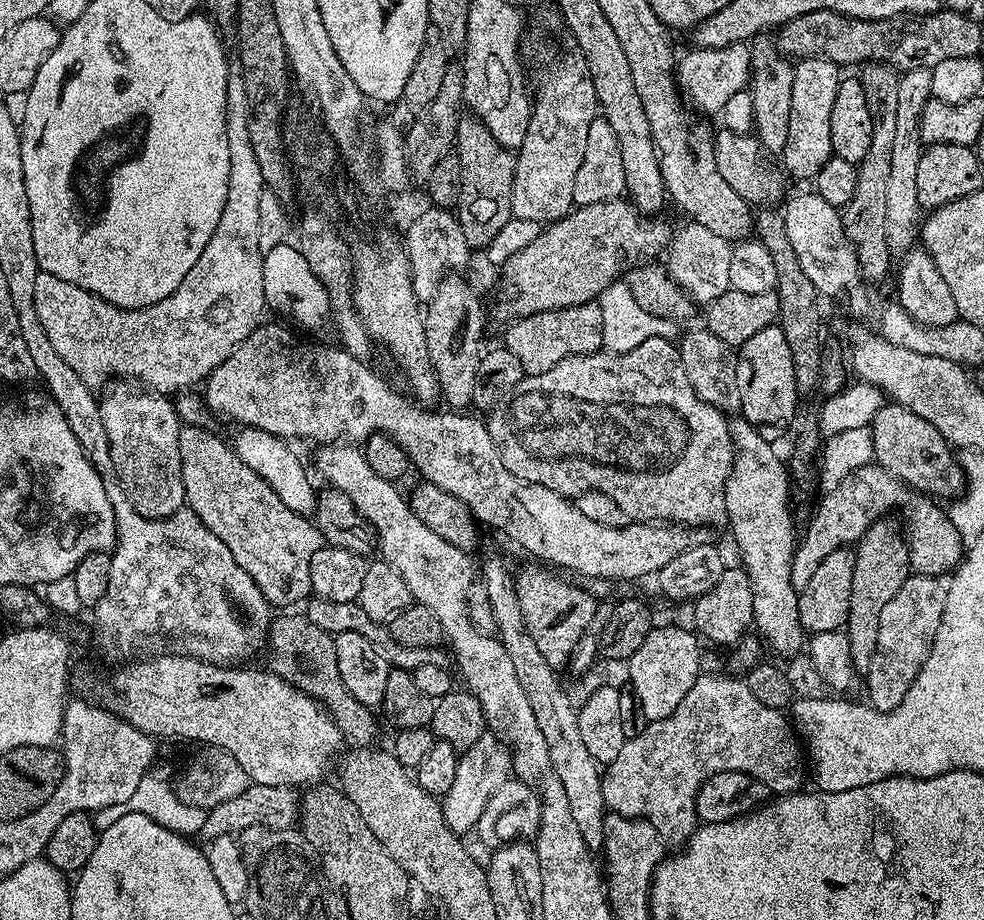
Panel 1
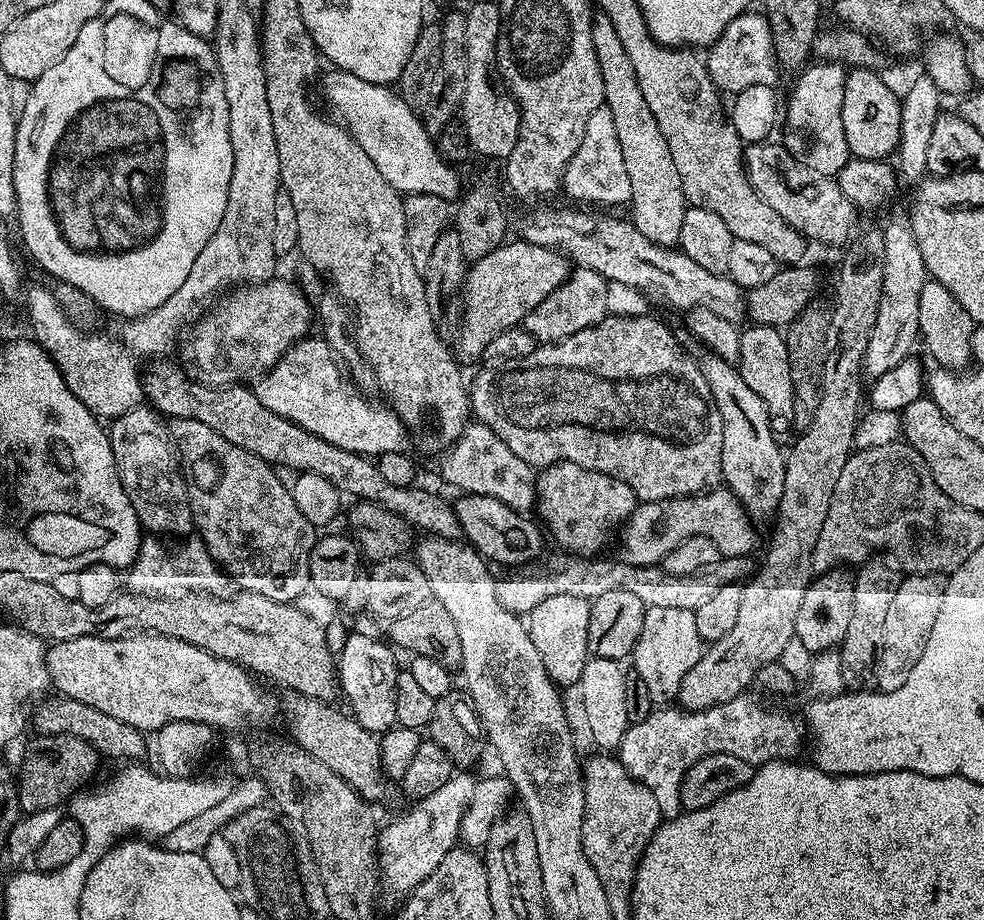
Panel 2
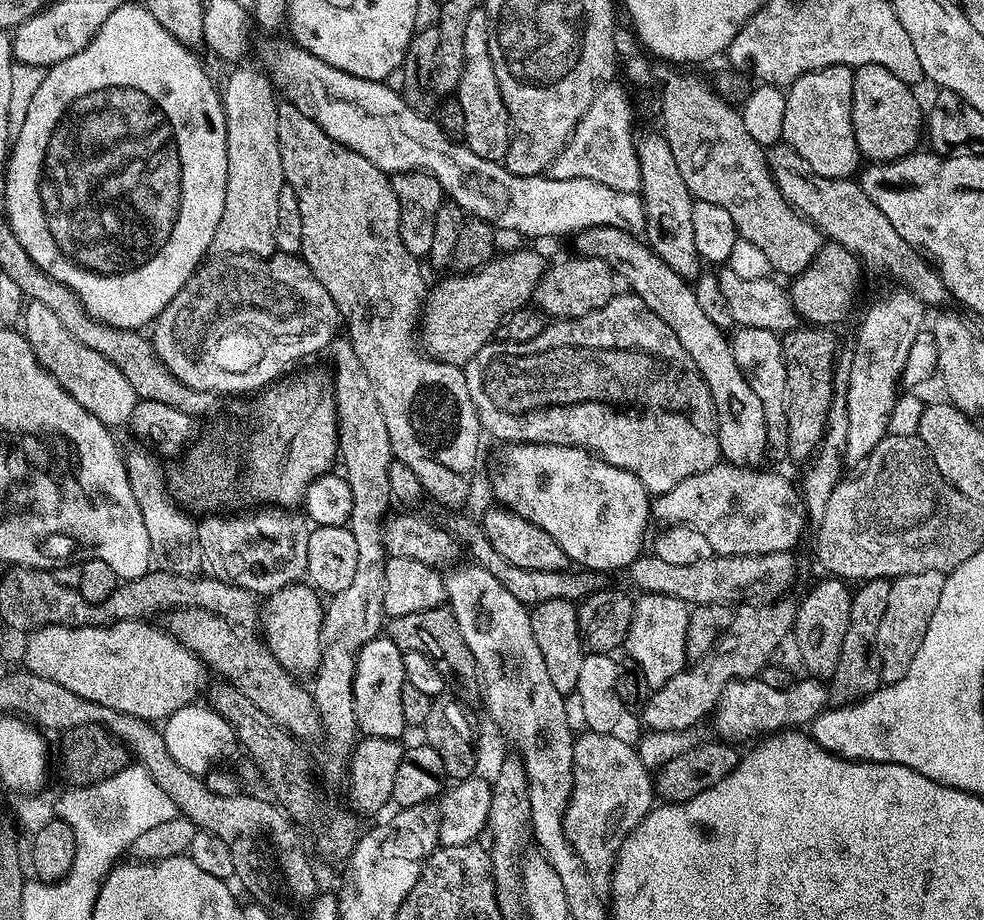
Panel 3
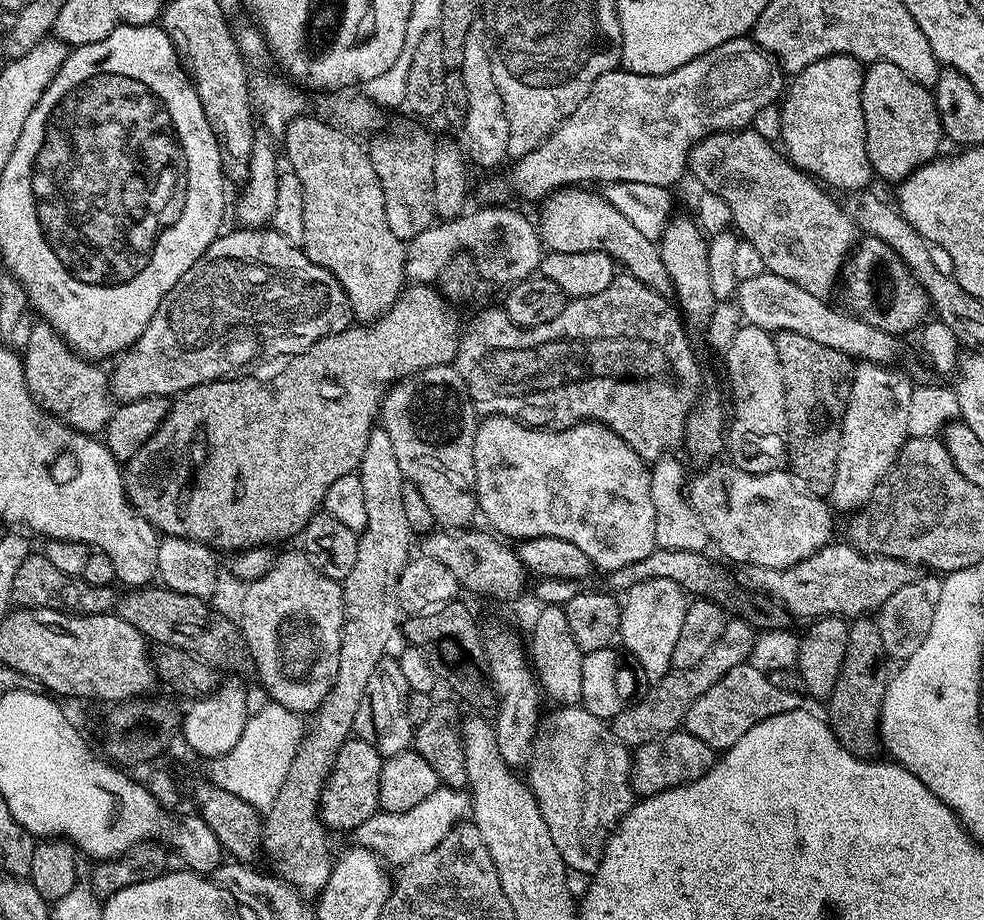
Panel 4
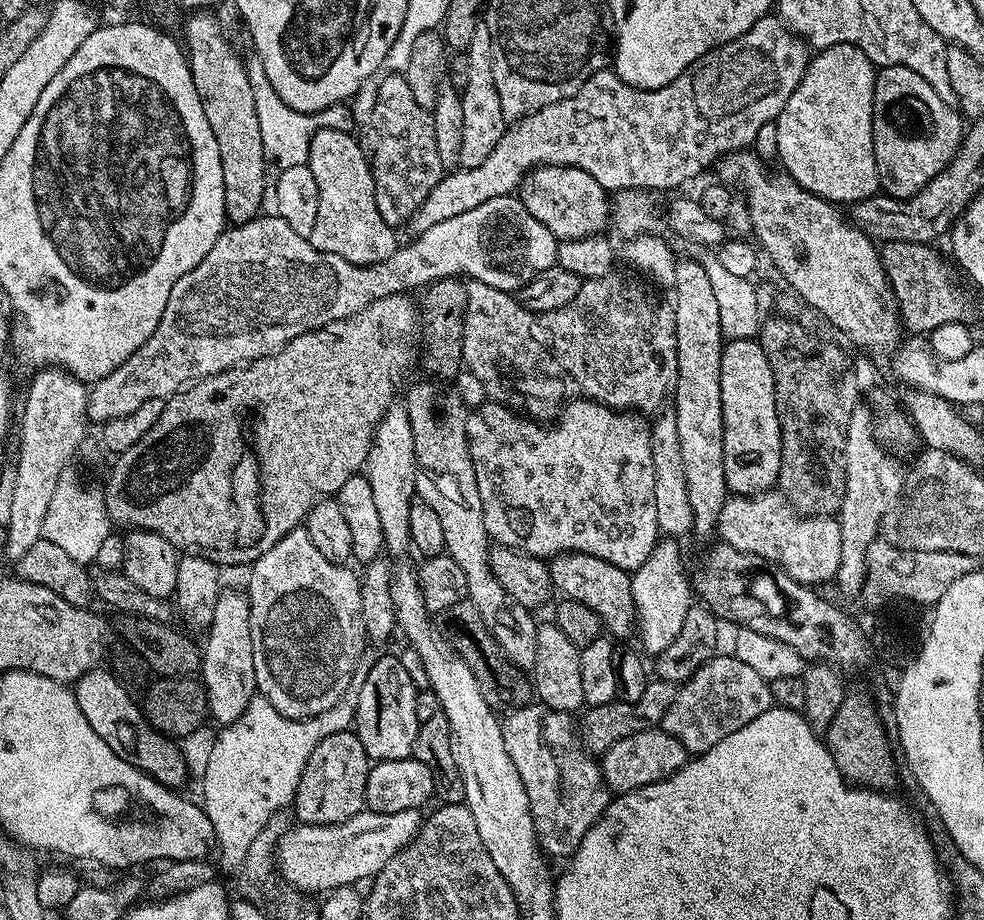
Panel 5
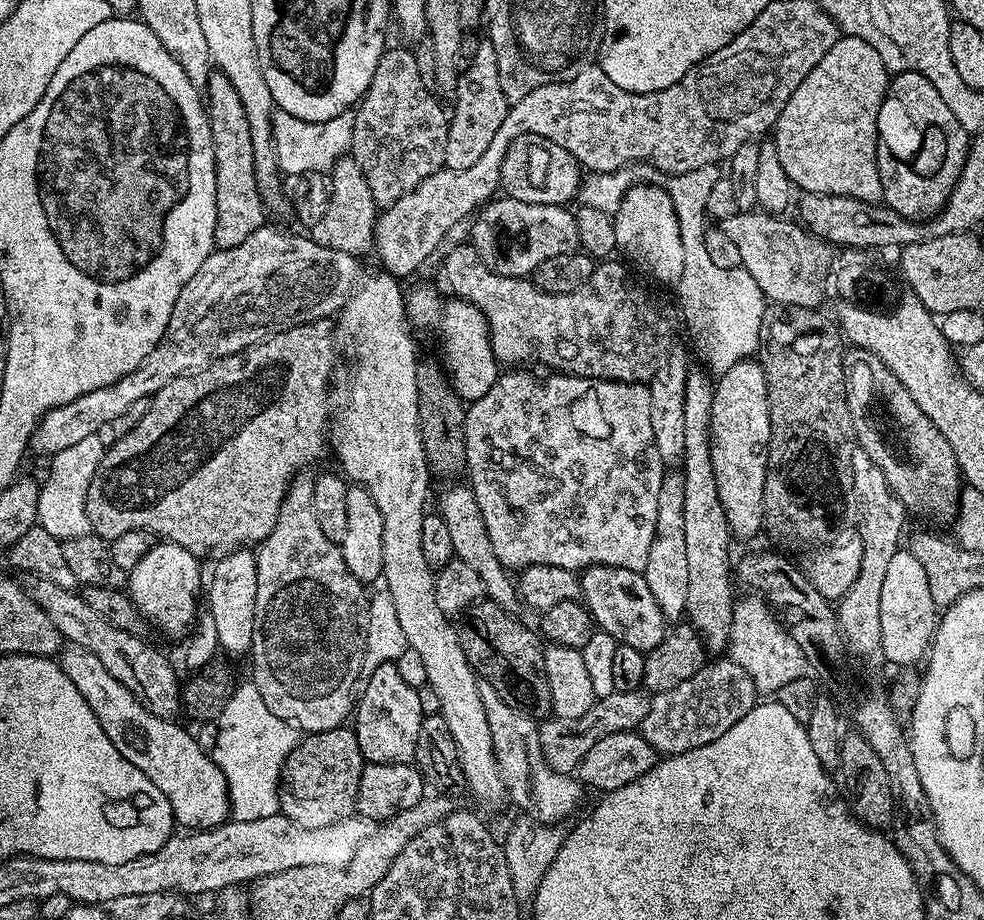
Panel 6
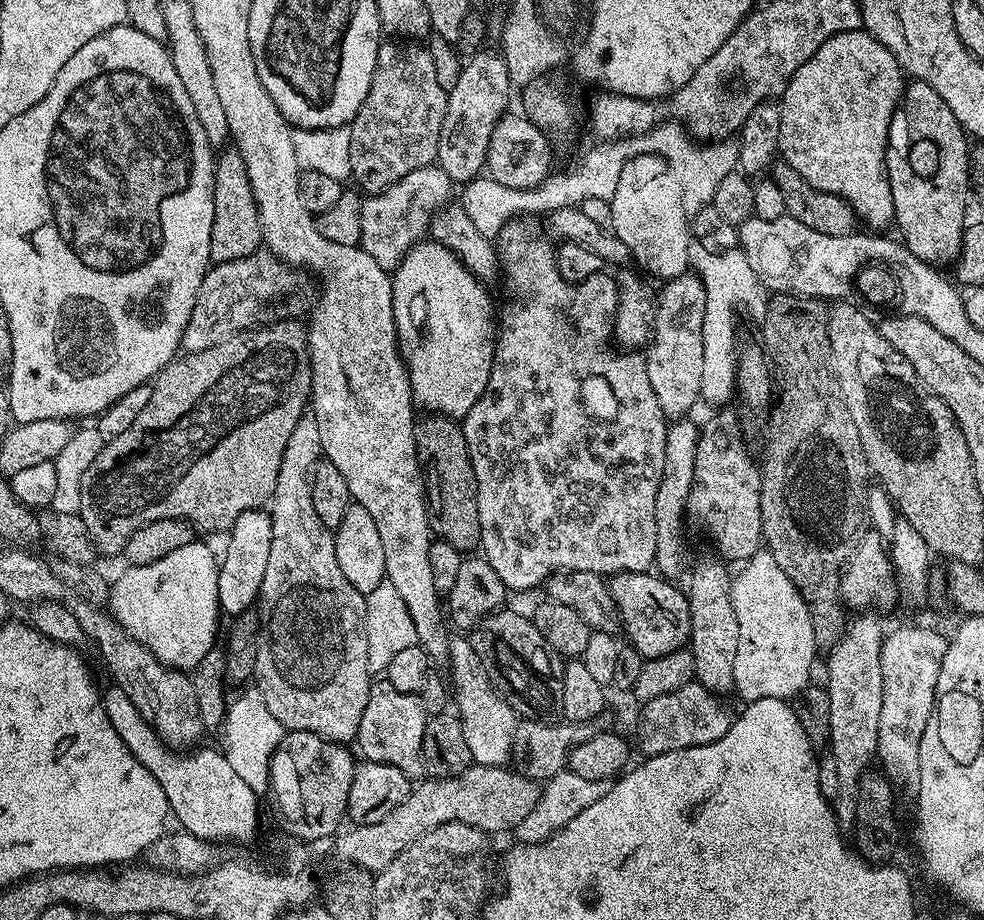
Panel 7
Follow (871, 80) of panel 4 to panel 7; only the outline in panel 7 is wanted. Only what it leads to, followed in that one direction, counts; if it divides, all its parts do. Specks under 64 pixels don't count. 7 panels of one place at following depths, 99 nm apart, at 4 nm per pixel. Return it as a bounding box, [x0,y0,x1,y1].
[886,80,968,265]

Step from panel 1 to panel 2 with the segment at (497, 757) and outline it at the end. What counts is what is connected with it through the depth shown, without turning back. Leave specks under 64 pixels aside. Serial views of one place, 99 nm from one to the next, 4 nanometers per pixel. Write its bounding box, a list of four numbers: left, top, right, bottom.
[376,770,478,893]

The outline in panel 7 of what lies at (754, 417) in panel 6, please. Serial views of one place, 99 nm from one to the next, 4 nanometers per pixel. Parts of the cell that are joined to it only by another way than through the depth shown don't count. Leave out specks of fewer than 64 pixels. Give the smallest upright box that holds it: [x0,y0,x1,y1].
[686,410,762,562]

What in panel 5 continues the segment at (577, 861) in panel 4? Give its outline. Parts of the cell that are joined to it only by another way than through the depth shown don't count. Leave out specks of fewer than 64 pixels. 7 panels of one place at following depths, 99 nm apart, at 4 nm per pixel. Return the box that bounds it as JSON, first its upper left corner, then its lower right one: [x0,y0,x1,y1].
[502,702,610,857]

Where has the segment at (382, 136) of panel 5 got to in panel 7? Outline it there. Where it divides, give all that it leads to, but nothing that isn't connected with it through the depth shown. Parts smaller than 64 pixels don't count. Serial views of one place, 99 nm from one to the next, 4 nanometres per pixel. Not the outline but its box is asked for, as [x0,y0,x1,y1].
[350,42,449,194]

